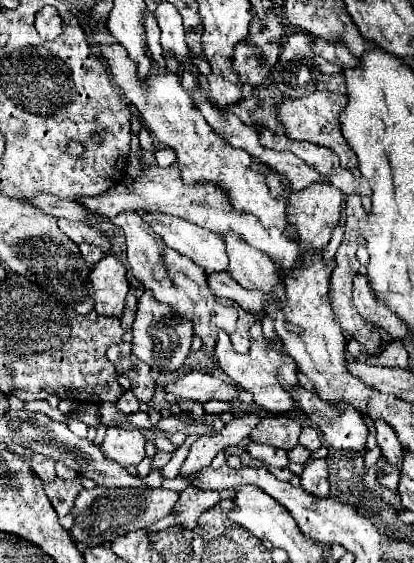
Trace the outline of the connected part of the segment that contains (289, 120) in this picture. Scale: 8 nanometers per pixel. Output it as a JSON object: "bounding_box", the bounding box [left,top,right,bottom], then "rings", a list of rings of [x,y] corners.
{"bounding_box":[278,90,358,170],"rings":[[[316,90],[310,96],[304,96],[304,98],[298,98],[298,100],[286,98],[284,104],[278,110],[278,118],[286,128],[286,136],[290,136],[292,140],[306,140],[306,142],[330,148],[340,158],[342,168],[352,170],[352,168],[356,168],[358,160],[356,160],[356,154],[350,150],[350,146],[346,144],[346,140],[340,132],[340,114],[346,108],[346,104],[348,104],[346,94]]]}

